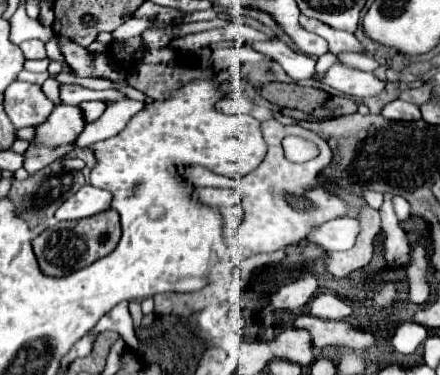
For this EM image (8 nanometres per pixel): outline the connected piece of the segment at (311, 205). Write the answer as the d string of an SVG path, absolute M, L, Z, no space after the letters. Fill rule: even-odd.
M275 119L261 121L261 133L267 143L267 155L261 165L247 175L247 187L241 187L241 205L245 217L239 231L243 249L251 249L253 253L271 253L291 243L299 243L311 229L315 229L315 225L343 217L347 213L347 207L319 183L321 169L331 161L331 149L321 137L305 131L299 125L281 125ZM287 135L297 135L313 143L321 143L321 153L307 163L289 161L281 147L283 137Z

